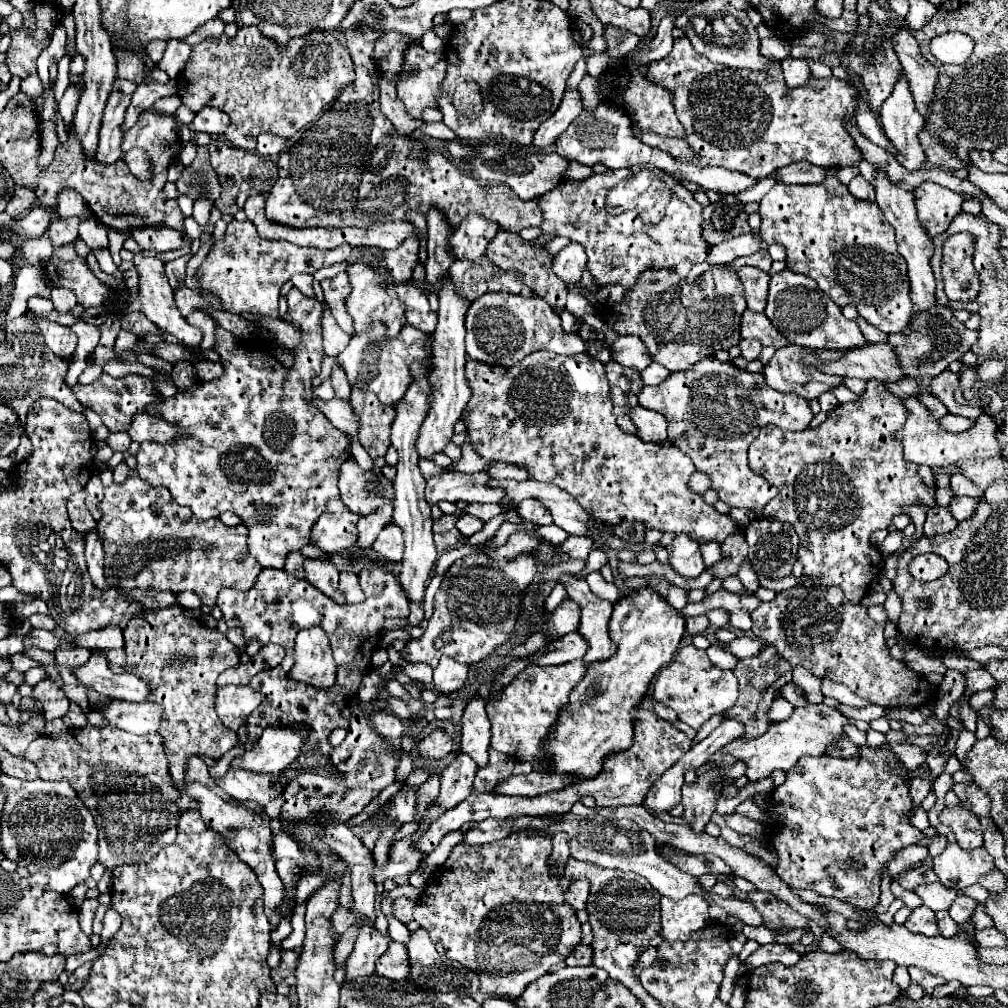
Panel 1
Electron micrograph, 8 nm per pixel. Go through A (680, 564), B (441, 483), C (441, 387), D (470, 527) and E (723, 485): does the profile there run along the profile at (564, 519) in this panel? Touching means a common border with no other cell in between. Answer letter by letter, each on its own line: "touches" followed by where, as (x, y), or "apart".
A: apart
B: touches (495, 488)
C: apart
D: apart
E: apart

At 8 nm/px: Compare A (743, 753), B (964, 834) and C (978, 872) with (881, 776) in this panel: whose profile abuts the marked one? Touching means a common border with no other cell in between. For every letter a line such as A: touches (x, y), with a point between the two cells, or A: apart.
A: touches (806, 755)
B: apart
C: apart

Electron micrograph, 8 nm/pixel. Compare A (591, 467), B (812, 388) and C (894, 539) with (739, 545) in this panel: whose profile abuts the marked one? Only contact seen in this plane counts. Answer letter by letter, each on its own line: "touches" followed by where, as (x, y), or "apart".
A: touches (729, 534)
B: apart
C: apart

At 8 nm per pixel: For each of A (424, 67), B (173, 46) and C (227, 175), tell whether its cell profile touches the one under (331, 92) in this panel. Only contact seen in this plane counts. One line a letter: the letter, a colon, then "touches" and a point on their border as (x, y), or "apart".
A: apart
B: touches (185, 62)
C: touches (235, 145)

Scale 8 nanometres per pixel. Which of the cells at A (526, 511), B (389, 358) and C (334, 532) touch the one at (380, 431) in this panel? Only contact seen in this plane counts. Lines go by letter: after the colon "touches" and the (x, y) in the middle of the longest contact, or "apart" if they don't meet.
A: apart
B: touches (375, 395)
C: apart

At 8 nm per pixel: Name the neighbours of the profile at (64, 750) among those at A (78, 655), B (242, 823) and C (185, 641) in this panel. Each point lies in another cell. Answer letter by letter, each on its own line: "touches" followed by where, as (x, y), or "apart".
A: apart
B: touches (172, 785)
C: touches (166, 754)

